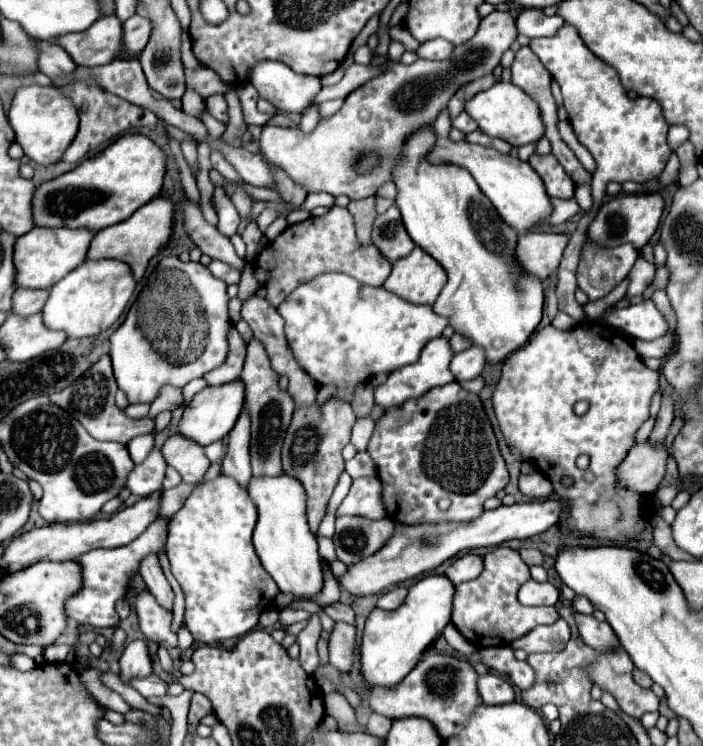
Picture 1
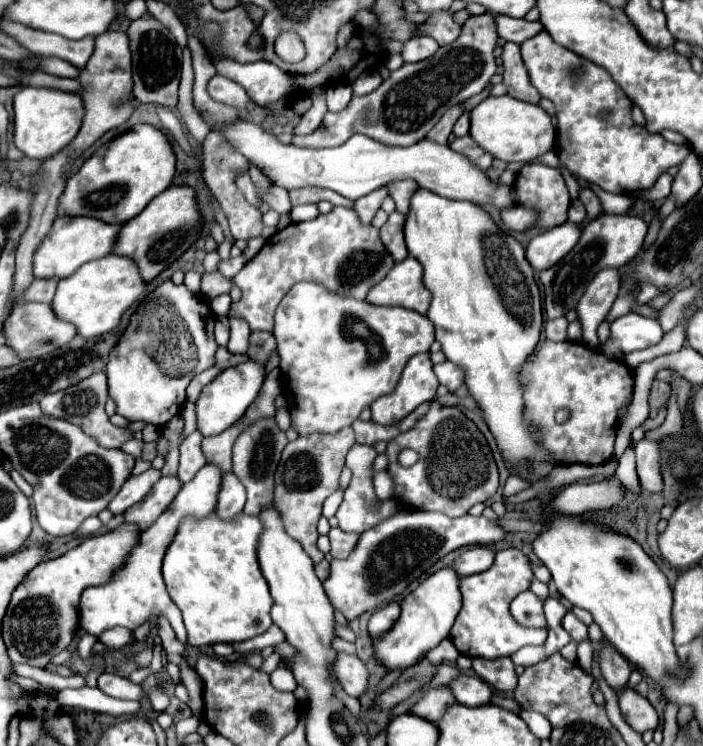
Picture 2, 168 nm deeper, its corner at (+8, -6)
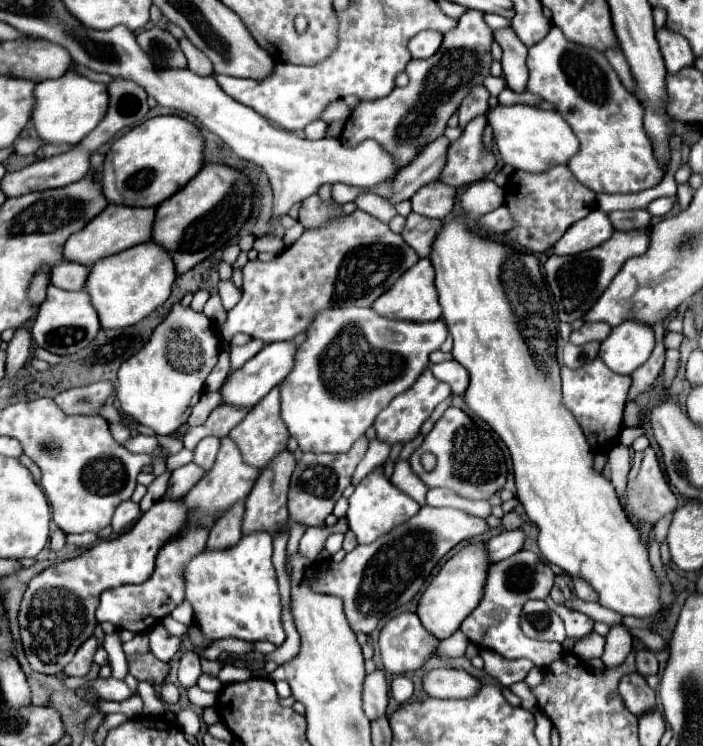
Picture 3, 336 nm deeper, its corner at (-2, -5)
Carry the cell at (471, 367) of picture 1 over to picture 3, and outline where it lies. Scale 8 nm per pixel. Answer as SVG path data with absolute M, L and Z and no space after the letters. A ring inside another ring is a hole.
M447 360L447 362L435 364L435 366L431 366L431 372L435 374L437 380L447 382L451 386L453 394L463 394L467 390L469 374L467 374L467 370L463 370L463 366L459 366L459 362Z

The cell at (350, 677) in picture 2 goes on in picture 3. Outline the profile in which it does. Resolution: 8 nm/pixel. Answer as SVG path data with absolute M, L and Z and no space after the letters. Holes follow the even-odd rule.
M383 670L369 672L363 682L363 710L369 720L385 716L387 708L387 682Z

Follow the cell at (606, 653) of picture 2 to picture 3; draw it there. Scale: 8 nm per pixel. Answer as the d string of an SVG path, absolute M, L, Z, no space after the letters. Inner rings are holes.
M637 672L633 674L627 674L625 678L621 678L619 682L619 694L623 696L627 708L631 712L635 712L637 716L647 712L647 710L653 710L657 706L657 696L655 696L655 690L647 686L645 678Z

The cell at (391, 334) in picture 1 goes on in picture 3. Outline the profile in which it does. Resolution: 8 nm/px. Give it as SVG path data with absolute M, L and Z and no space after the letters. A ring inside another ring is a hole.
M327 308L315 314L307 328L305 342L295 352L295 366L281 386L281 416L297 438L303 452L347 452L365 434L377 414L401 392L409 390L419 374L429 366L429 354L439 350L447 338L443 320L407 322L379 316L373 308Z

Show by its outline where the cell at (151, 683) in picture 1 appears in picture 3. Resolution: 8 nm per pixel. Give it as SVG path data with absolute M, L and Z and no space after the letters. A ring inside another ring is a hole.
M95 678L93 682L89 682L89 688L95 690L97 698L115 700L115 702L121 702L121 700L127 700L127 698L133 696L129 686L123 680L117 680L117 678L107 678L107 680Z

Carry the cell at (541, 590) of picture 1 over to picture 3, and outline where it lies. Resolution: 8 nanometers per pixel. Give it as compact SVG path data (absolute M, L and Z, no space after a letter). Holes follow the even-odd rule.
M543 600L525 602L521 612L521 628L529 638L535 640L563 642L567 638L563 620L555 612L551 612Z

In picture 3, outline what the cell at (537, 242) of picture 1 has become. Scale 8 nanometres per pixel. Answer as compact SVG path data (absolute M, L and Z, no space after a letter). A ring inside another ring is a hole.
M591 210L587 218L575 222L565 230L565 234L551 246L551 254L555 256L567 256L567 254L579 254L583 250L589 250L591 246L599 246L607 238L611 238L611 230L615 230L601 210Z

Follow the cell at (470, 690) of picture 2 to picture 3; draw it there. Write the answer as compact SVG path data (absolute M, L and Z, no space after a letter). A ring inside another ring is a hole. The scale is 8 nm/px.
M437 668L423 678L423 688L433 698L471 698L481 686L475 676L455 668Z

